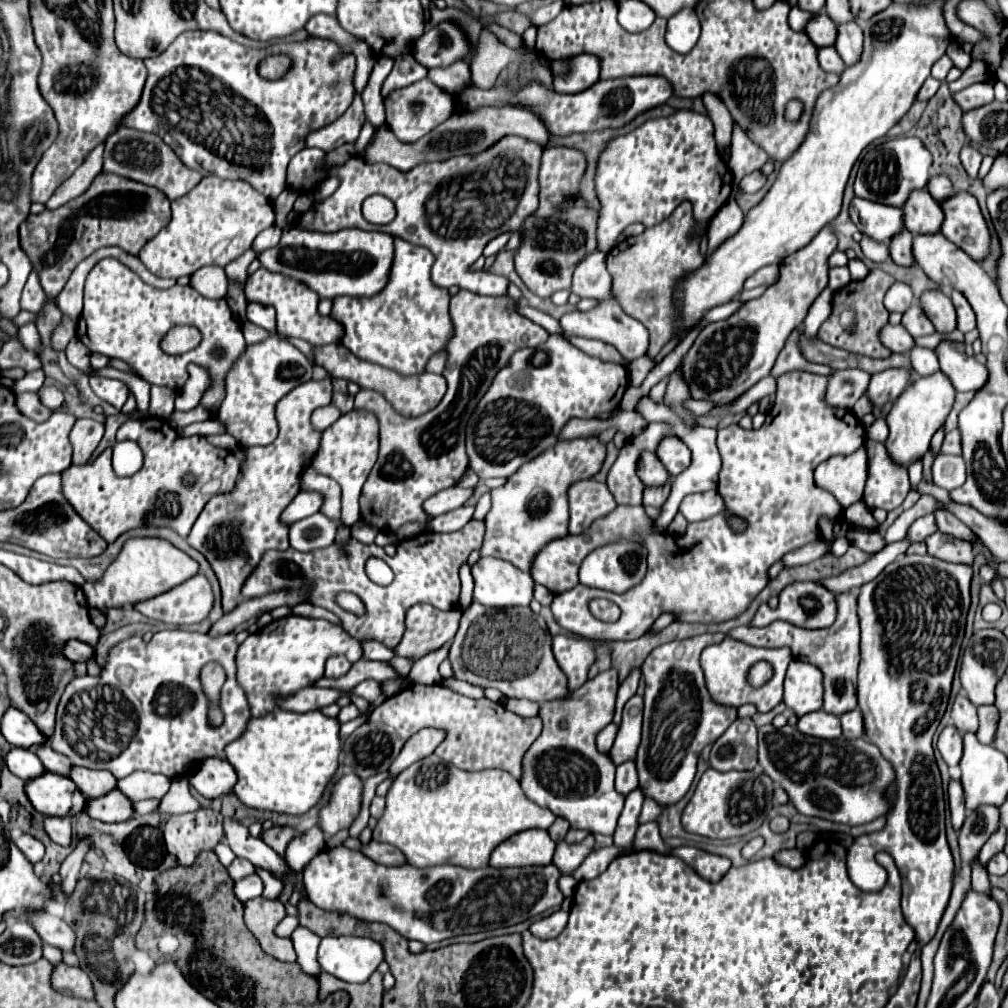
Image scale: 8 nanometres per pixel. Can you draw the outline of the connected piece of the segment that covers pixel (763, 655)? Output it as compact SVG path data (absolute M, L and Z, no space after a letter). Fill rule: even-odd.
M726 636L720 644L706 646L700 656L700 664L702 664L704 676L706 676L706 686L716 702L726 704L726 706L742 706L742 704L750 702L758 708L758 712L768 712L778 702L782 702L782 682L784 682L784 674L786 674L790 660L792 660L792 654L786 648L754 648L750 644L734 640L730 636ZM758 660L770 662L774 666L774 676L762 688L752 688L746 682L746 672Z

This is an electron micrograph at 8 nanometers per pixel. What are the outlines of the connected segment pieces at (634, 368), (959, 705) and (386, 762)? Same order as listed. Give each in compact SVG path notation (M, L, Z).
M644 354L644 356L636 358L636 360L632 360L630 366L628 366L630 384L632 384L632 386L642 386L644 378L648 376L648 372L650 372L654 366L656 366L656 362L654 362L654 358L650 358L648 354Z
M958 694L954 700L952 722L958 728L958 732L976 732L976 728L978 728L976 706L964 694Z
M410 684L398 694L390 696L382 706L374 708L368 722L364 722L350 734L350 738L344 740L344 764L350 766L362 780L378 772L386 772L396 760L398 750L402 750L406 744L406 738L424 726L446 730L445 739L434 751L446 764L454 764L456 768L468 772L498 768L510 772L514 778L520 778L520 760L542 732L542 720L538 716L522 718L506 710L502 702L492 702L488 698L466 698L442 684Z

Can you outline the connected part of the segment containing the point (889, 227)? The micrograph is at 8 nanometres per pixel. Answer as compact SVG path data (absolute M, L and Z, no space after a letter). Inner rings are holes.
M862 198L852 200L850 218L862 234L886 244L890 242L890 238L894 238L894 234L898 234L898 230L904 228L902 208L876 204Z

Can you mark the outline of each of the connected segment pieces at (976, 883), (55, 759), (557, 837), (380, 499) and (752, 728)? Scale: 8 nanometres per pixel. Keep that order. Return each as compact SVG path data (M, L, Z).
M974 858L974 862L972 862L972 888L974 888L976 892L990 894L988 872L986 872L986 870L982 870L982 866L978 866L978 858Z
M42 744L36 748L36 754L38 758L42 760L42 764L46 766L48 772L54 772L54 774L62 774L62 776L70 776L70 770L72 770L72 764L70 760L64 756L64 754L58 754L50 748L50 744Z
M556 818L556 822L548 828L548 834L554 842L562 842L568 830L570 830L570 822L566 822L566 818Z
M460 290L452 296L450 316L454 322L454 338L446 346L448 362L444 378L448 390L434 410L418 418L406 418L400 416L384 396L372 390L360 390L354 400L354 408L376 414L380 426L380 452L362 488L360 520L386 534L394 534L404 524L430 524L432 516L426 514L422 504L440 490L458 484L466 472L468 454L464 448L464 428L476 404L490 388L490 382L516 350L534 348L550 336L542 326L518 314L502 298L480 296L468 290Z
M738 718L730 728L712 744L710 766L720 772L752 770L758 760L756 724L752 718Z

